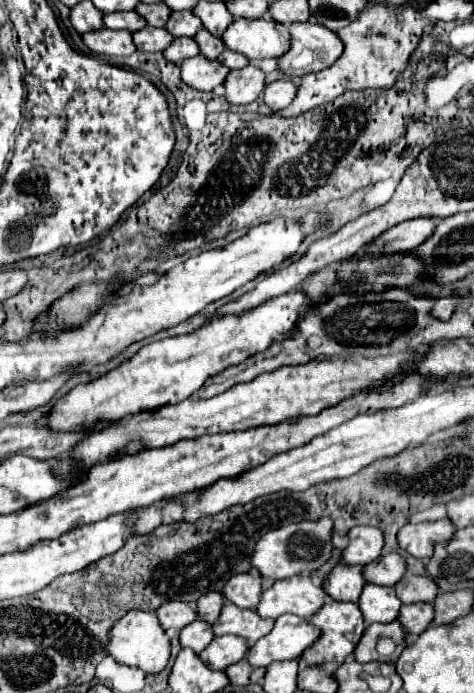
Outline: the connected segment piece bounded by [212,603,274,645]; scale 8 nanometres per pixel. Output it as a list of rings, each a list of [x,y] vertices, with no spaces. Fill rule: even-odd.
[[[224,603],[220,617],[212,625],[212,633],[216,637],[220,635],[238,635],[248,641],[248,645],[256,643],[260,637],[268,635],[272,631],[274,621],[262,619],[254,609],[240,609],[232,603]]]

